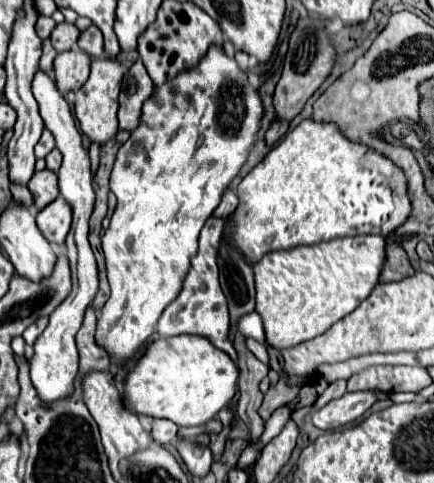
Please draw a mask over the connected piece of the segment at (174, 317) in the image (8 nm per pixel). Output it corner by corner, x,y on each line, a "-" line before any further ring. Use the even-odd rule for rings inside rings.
211,217
207,219
207,225
201,229
199,235
199,253
191,261
191,269
183,281
183,289
177,295
175,301
167,305
163,311
157,333
163,337
175,337
175,335
199,335
209,339
217,349
225,351
233,361
237,361
237,351
227,339
229,333
229,311
227,311
227,299
223,297
221,285
219,285
219,267
217,267
217,249
221,243
223,233
223,219

